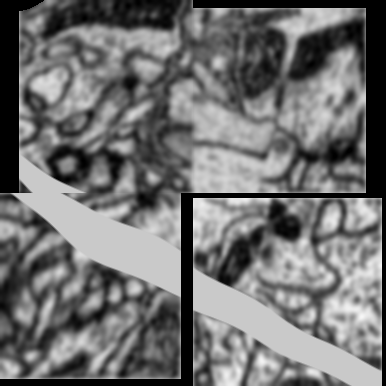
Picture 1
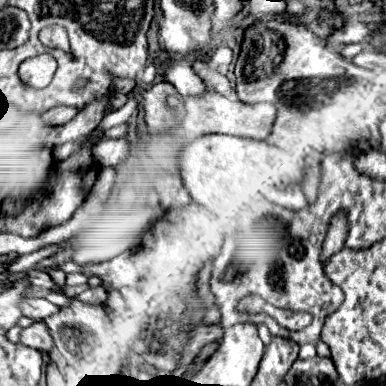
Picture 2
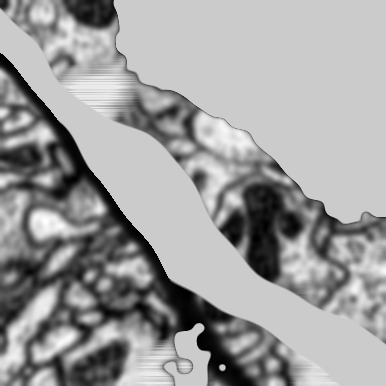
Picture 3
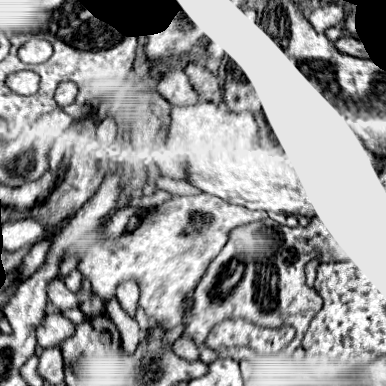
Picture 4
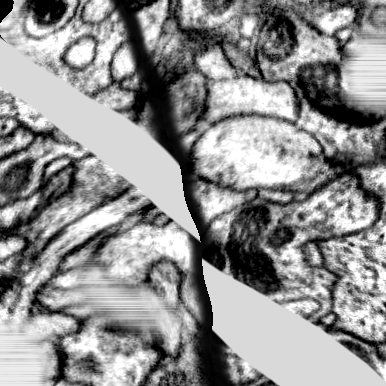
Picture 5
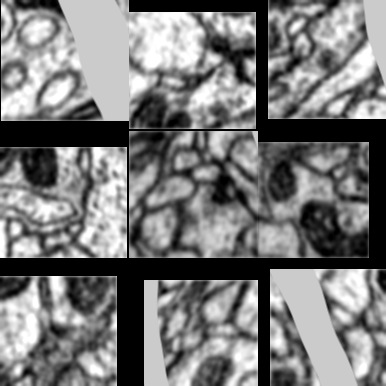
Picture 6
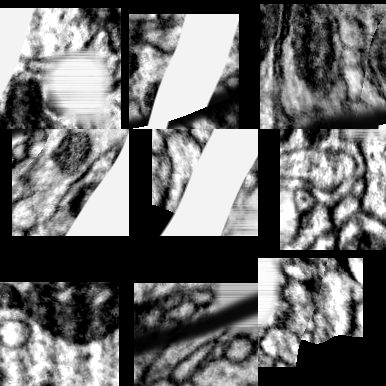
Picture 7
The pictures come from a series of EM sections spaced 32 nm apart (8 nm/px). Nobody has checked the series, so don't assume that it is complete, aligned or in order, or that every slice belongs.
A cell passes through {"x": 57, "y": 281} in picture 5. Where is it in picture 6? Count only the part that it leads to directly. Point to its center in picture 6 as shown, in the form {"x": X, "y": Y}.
{"x": 188, "y": 137}

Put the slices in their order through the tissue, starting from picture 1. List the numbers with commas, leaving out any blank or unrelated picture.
1, 2, 3, 4, 5, 6, 7

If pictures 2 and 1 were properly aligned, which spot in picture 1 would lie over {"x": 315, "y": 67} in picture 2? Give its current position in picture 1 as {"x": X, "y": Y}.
{"x": 321, "y": 20}

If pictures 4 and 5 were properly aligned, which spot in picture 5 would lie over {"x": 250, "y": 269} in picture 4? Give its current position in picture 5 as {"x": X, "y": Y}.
{"x": 227, "y": 258}

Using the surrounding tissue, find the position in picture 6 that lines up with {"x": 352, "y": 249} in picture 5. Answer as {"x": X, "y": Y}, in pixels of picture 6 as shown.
{"x": 112, "y": 151}

